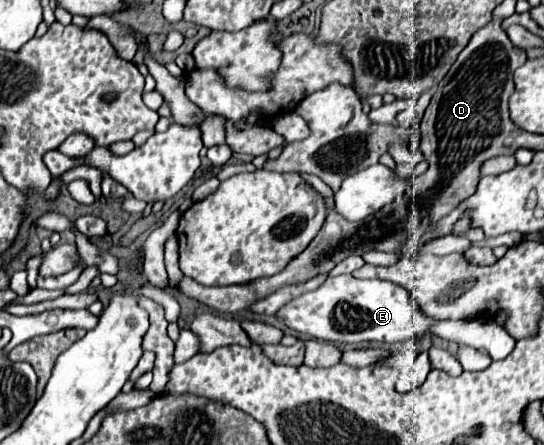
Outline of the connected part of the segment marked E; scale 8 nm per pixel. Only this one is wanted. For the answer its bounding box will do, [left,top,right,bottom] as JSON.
[277,274,439,344]

